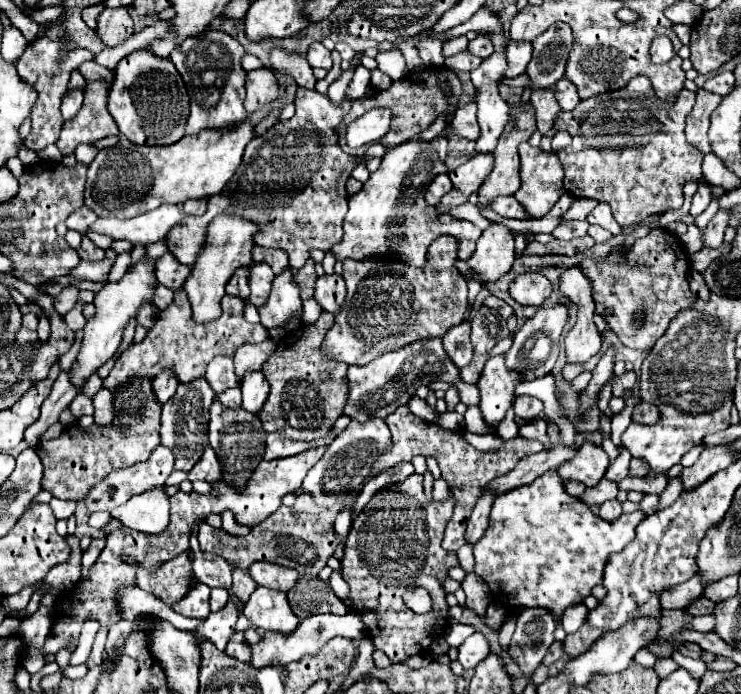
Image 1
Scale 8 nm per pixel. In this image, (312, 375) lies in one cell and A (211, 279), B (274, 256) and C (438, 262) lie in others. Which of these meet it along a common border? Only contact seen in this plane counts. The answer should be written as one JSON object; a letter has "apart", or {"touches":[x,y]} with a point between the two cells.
{"A":"apart","B":"apart","C":{"touches":[321,344]}}

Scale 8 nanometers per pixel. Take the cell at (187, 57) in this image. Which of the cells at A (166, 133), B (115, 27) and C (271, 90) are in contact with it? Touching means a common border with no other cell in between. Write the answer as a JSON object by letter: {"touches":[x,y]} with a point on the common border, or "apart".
{"A":{"touches":[186,88]},"B":"apart","C":{"touches":[245,94]}}

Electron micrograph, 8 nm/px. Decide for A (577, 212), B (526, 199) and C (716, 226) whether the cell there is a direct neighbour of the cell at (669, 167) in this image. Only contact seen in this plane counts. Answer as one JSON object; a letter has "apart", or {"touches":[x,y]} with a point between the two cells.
{"A":{"touches":[587,197]},"B":{"touches":[562,170]},"C":"apart"}

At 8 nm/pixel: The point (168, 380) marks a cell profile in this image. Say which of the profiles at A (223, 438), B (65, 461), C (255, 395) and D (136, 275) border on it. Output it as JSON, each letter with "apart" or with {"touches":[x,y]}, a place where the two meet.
{"A":"apart","B":{"touches":[157,398]},"C":"apart","D":"apart"}

